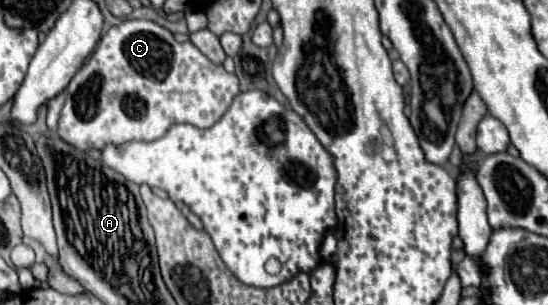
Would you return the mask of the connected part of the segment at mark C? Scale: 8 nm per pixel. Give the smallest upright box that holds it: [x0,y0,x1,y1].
[55,20,239,152]

